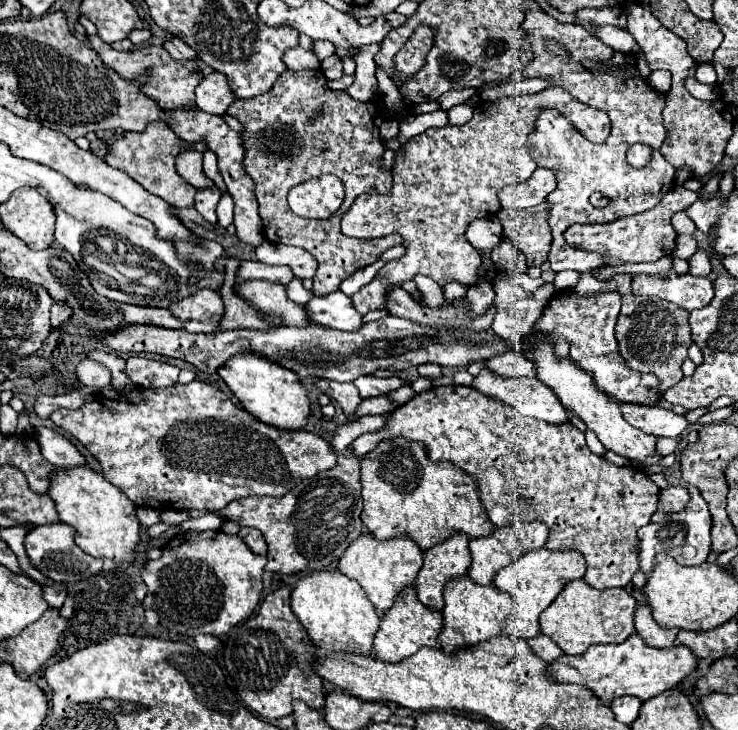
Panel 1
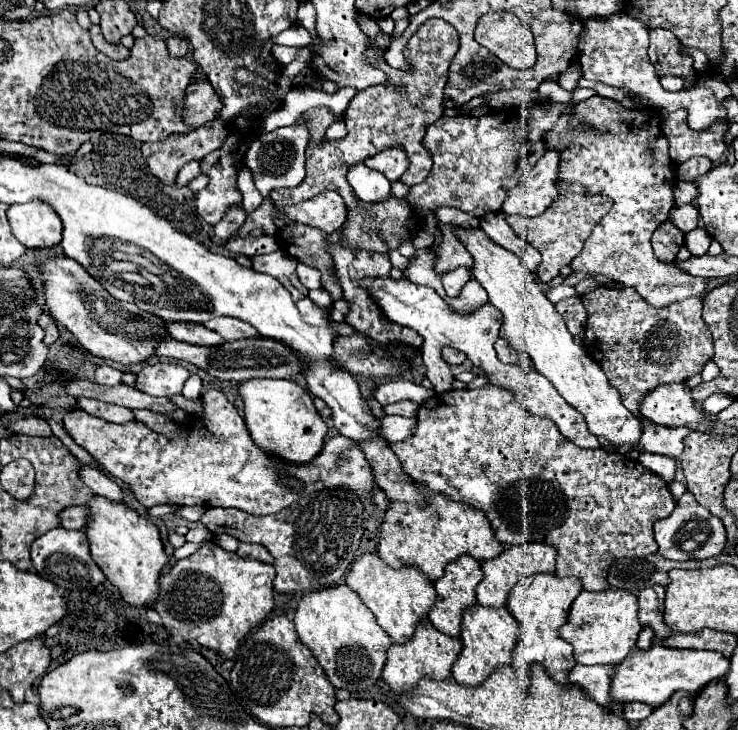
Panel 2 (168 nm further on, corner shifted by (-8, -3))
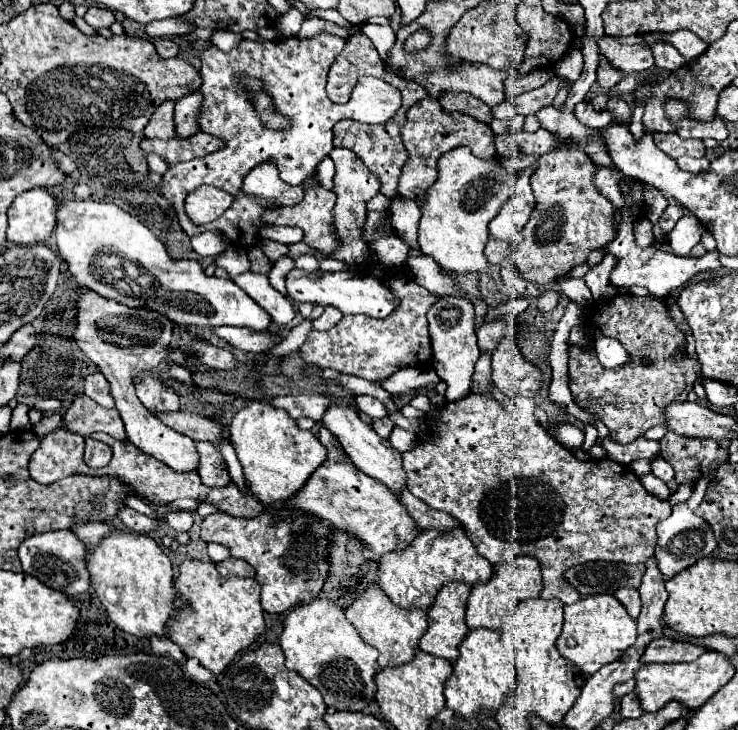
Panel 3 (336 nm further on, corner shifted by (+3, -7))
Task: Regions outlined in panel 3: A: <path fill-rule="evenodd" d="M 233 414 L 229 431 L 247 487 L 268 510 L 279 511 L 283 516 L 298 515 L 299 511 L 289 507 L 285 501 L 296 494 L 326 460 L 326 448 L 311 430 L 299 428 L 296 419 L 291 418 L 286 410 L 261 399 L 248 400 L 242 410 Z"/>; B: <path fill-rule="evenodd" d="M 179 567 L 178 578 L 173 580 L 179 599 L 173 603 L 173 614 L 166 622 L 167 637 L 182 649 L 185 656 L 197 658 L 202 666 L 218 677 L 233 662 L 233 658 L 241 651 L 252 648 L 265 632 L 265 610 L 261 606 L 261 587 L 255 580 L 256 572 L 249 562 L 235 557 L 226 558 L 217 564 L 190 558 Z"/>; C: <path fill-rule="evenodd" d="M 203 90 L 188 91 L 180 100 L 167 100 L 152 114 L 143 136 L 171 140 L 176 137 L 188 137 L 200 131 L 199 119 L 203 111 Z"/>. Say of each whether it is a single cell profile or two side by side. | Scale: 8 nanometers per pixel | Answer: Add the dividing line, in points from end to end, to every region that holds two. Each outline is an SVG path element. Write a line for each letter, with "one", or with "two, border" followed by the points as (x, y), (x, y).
A: one
B: two, border (216, 564), (217, 571), (223, 577), (254, 577)
C: two, border (175, 101), (173, 114), (177, 136)

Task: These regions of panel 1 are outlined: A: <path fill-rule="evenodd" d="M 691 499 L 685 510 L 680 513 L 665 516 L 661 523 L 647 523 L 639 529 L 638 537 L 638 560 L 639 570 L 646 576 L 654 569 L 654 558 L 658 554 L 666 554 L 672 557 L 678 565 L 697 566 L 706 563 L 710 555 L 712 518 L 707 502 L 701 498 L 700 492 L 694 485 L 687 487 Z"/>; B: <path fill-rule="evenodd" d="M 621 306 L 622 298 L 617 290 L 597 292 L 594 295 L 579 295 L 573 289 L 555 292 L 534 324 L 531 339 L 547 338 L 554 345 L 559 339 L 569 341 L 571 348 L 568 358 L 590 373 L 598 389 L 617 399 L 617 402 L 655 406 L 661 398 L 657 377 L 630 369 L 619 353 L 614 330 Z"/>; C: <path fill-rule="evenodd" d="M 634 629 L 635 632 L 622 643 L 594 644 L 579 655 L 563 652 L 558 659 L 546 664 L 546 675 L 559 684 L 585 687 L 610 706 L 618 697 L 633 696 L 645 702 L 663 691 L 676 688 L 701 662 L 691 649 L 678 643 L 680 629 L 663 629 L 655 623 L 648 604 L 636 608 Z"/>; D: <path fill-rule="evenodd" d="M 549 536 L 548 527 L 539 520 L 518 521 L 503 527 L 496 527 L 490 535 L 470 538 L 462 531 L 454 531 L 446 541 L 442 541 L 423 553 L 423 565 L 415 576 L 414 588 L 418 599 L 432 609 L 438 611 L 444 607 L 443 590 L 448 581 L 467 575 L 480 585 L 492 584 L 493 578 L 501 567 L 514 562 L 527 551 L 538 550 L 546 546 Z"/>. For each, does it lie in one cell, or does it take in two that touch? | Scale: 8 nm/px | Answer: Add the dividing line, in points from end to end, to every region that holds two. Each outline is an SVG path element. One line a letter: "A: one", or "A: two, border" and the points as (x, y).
A: one
B: one
C: two, border (635, 631), (647, 644), (656, 648), (670, 648), (679, 644)
D: two, border (470, 538), (467, 546), (471, 561), (467, 567), (466, 574)

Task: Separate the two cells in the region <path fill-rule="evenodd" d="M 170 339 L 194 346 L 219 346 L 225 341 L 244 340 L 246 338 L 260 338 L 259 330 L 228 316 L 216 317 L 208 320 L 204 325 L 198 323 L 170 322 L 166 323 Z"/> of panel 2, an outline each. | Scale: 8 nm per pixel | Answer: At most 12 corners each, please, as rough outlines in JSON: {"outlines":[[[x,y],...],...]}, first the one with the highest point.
{"outlines":[[[228,316],[204,323],[226,341],[260,338],[259,330]],[[170,322],[170,339],[194,346],[219,346],[226,341],[198,323]]]}

